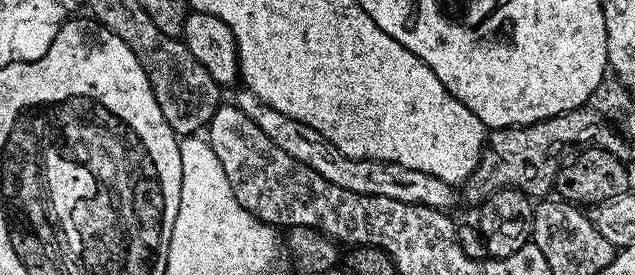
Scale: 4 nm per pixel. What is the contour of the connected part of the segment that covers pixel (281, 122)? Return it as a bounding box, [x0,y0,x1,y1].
[235,90,457,212]

